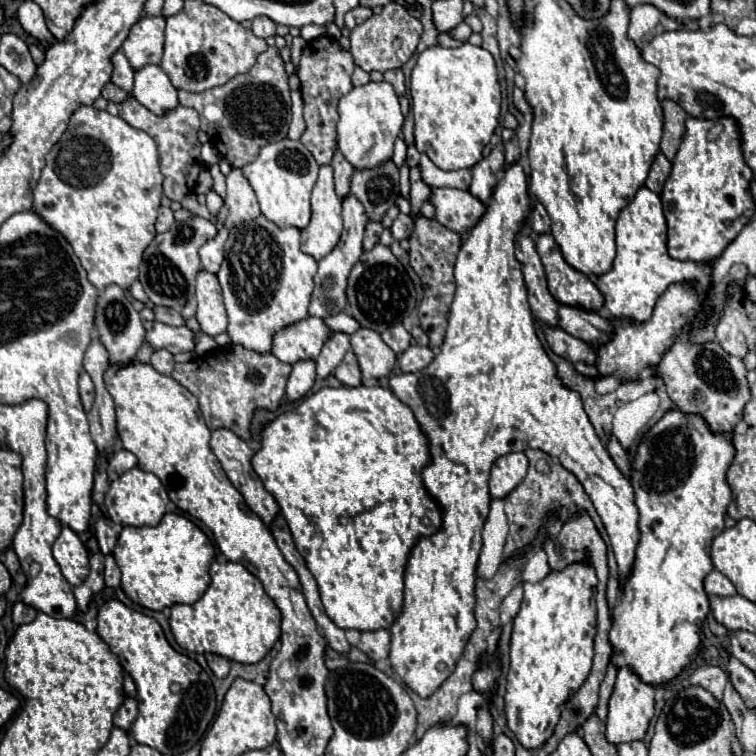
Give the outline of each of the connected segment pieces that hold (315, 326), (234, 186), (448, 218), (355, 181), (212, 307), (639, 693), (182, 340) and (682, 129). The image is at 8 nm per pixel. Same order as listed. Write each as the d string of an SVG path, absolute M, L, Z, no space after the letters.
M308 317L300 321L300 325L292 325L292 329L276 333L276 345L272 345L272 353L290 365L298 361L316 361L332 333L334 331L324 323L324 319Z
M240 169L230 171L230 175L226 177L226 185L228 185L228 189L226 189L228 217L224 221L224 227L232 229L250 219L256 219L260 215L260 207L258 207L252 187L248 185L248 181L240 173Z
M452 187L432 189L428 201L436 209L434 219L456 233L462 233L472 225L476 225L476 221L484 215L484 209L486 209L468 191L452 189Z
M388 161L380 169L354 171L350 193L364 205L364 211L370 221L380 223L390 209L390 203L396 203L400 195L398 189L398 167Z
M200 271L196 279L196 299L198 299L196 319L206 335L216 337L226 331L226 309L222 303L222 289L218 277Z
M628 667L618 669L618 679L614 685L614 693L608 703L608 719L606 719L606 739L612 745L622 745L622 743L632 743L632 741L642 741L650 719L655 713L655 688L652 685L642 683Z
M154 321L152 329L146 331L146 339L144 339L154 351L158 349L166 349L172 355L182 353L182 351L192 351L194 349L194 341L192 341L192 331L184 325L184 327L170 327L164 325L160 321Z
M670 99L662 101L662 109L664 109L664 137L662 137L660 149L668 157L668 161L672 161L682 143L682 137L686 133L688 115L678 103L674 103Z

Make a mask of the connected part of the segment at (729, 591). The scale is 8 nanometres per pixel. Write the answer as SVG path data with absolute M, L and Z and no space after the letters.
M716 569L710 575L706 575L704 589L706 589L708 595L716 595L716 597L732 597L732 595L738 595L738 591L732 585L732 581L726 575L722 575L720 571L716 571Z

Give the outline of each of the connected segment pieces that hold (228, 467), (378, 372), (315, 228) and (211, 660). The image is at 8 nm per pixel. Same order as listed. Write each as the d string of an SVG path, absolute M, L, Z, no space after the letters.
M214 429L212 431L212 439L210 439L210 447L216 455L216 459L220 461L224 473L228 475L228 479L232 481L232 485L242 493L242 497L246 499L246 505L268 525L268 521L272 521L272 517L276 517L278 513L278 503L274 501L274 497L264 489L264 483L260 481L260 477L256 477L254 469L252 469L252 457L254 451L246 445L246 441L242 441L236 433L232 433L230 429Z
M360 327L350 337L350 345L352 345L354 355L358 357L364 379L380 379L380 377L390 375L396 363L396 355L376 331Z
M320 167L318 181L312 191L312 219L306 229L302 229L300 251L320 261L326 257L342 233L342 201L334 193L332 167Z
M206 653L206 661L208 661L208 667L212 669L212 673L218 677L218 679L224 679L230 671L230 661L220 657L220 655L212 655L212 653Z

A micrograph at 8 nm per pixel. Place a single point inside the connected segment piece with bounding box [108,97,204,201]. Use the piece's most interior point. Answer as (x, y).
(176, 134)

